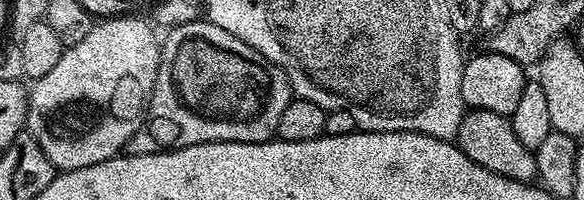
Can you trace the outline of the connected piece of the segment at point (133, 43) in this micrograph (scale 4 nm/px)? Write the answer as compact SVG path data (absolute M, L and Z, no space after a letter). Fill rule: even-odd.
M103 18L95 22L92 33L77 45L65 48L60 62L49 73L44 73L44 77L33 80L29 88L25 130L37 141L40 149L44 149L44 157L48 157L59 172L84 169L114 158L143 125L162 49L150 23L151 28L142 19L130 18Z

